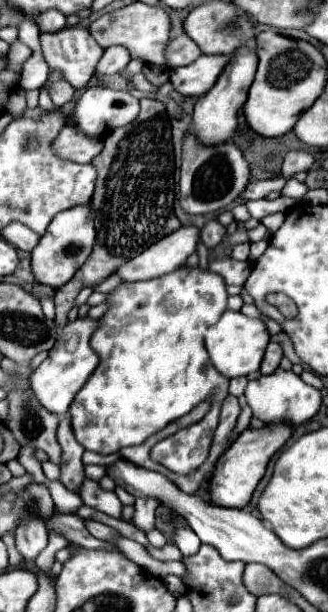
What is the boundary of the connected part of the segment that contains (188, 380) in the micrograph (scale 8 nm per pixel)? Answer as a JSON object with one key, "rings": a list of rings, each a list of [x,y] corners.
{"rings":[[[177,268],[155,280],[123,282],[107,302],[111,308],[91,338],[101,362],[69,406],[73,434],[85,450],[115,454],[125,446],[145,442],[169,422],[209,400],[211,408],[199,422],[157,442],[151,452],[153,462],[167,470],[191,474],[209,456],[219,408],[227,396],[229,378],[211,366],[203,344],[203,332],[227,310],[225,282],[213,272]]]}

